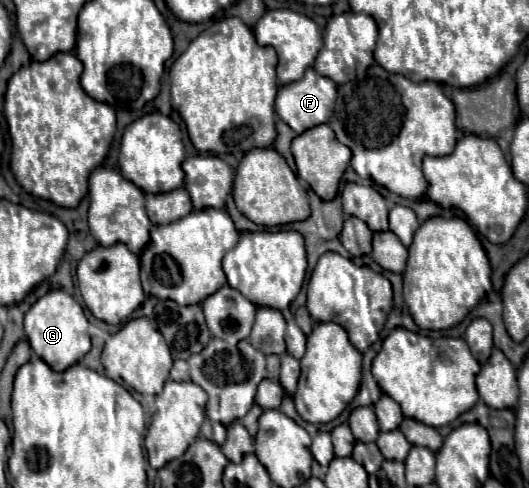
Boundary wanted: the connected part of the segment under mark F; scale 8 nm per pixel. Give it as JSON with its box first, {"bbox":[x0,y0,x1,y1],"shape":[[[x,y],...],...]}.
{"bbox":[276,68,336,134],"shape":[[[308,68],[304,72],[304,76],[292,84],[286,84],[278,90],[276,96],[276,114],[296,132],[302,134],[304,130],[324,124],[330,120],[332,110],[334,110],[334,102],[336,102],[336,84],[330,78],[324,78],[320,74],[316,74],[314,68]]]}

